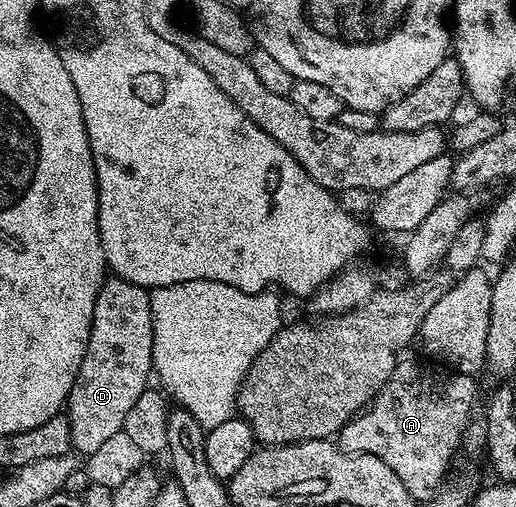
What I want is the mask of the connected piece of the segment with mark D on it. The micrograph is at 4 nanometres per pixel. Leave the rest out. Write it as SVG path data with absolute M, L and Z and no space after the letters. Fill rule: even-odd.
M107 277L102 281L102 288L96 297L96 309L92 313L92 329L90 330L90 340L88 341L88 349L84 361L80 365L80 369L76 373L76 381L70 390L70 396L66 399L64 414L66 420L70 422L70 446L79 456L87 457L98 450L108 437L112 437L117 431L123 430L126 425L128 412L132 409L132 405L136 405L136 401L140 401L140 397L148 390L149 379L152 379L152 309L150 308L150 291L147 288L136 285L132 281L124 281L117 277Z

